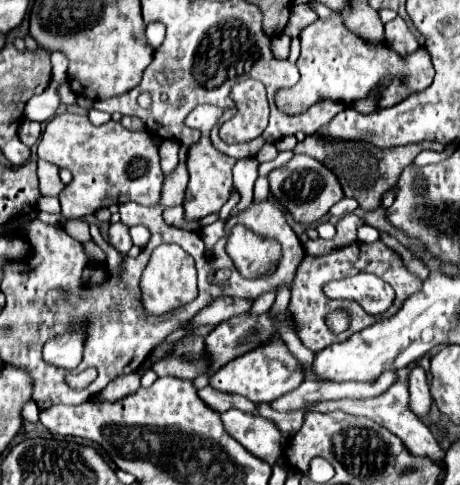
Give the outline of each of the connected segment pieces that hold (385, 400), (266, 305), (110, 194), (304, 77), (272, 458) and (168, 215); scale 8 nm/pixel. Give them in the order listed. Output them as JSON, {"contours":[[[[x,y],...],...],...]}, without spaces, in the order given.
{"contours":[[[[396,382],[394,386],[390,386],[388,392],[384,392],[382,396],[376,396],[376,398],[366,398],[366,400],[334,400],[334,402],[318,402],[314,404],[310,410],[314,412],[332,412],[332,410],[344,410],[348,414],[354,414],[354,416],[366,416],[366,418],[372,418],[374,422],[378,422],[380,426],[386,426],[392,434],[396,434],[398,438],[402,438],[404,446],[416,454],[416,456],[428,456],[428,458],[434,458],[434,460],[440,460],[444,462],[444,452],[442,448],[438,446],[438,440],[434,438],[434,434],[428,430],[428,426],[424,426],[408,408],[408,384],[406,382]]],[[[264,292],[260,298],[256,298],[254,308],[250,310],[250,314],[262,314],[262,312],[268,312],[268,310],[272,308],[272,304],[274,304],[274,298],[276,298],[274,292]]],[[[64,112],[48,122],[38,142],[38,158],[48,160],[58,168],[68,168],[74,176],[58,196],[62,216],[68,220],[90,216],[100,208],[124,204],[126,200],[146,208],[154,208],[160,201],[158,190],[162,190],[162,170],[158,148],[150,142],[146,130],[130,132],[114,120],[94,126],[86,114]]],[[[332,12],[328,18],[318,18],[316,22],[312,22],[308,28],[300,32],[300,42],[302,42],[302,54],[298,58],[300,80],[296,86],[280,90],[276,94],[276,104],[286,114],[304,112],[308,106],[320,100],[338,100],[344,104],[352,104],[354,100],[364,98],[382,78],[396,76],[396,80],[388,82],[386,90],[380,96],[380,108],[388,108],[398,104],[412,92],[428,88],[434,78],[434,66],[426,48],[418,48],[416,52],[402,58],[384,44],[372,46],[346,28],[340,12]]],[[[228,410],[222,414],[226,432],[236,438],[250,454],[262,458],[268,464],[276,464],[284,452],[286,440],[278,428],[262,416],[244,414],[240,410]]],[[[183,206],[169,207],[163,211],[163,219],[169,226],[174,228],[182,228],[182,230],[190,230],[190,232],[198,232],[198,222],[184,222]]]]}

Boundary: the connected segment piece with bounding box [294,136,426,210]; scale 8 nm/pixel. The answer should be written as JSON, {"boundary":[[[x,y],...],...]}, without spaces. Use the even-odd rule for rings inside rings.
{"boundary":[[[306,136],[302,142],[296,144],[294,154],[306,154],[322,162],[326,168],[330,168],[340,178],[340,184],[346,196],[356,198],[360,208],[374,210],[380,206],[382,194],[394,188],[402,170],[422,150],[426,150],[426,144],[406,144],[404,148],[386,148],[386,150],[378,150],[372,144],[362,144],[362,142],[340,142],[336,146],[322,146],[322,142],[316,136]]]}

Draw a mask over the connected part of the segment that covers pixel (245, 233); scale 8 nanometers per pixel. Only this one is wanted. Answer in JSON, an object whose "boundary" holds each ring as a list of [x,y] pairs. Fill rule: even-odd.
{"boundary":[[[238,224],[228,238],[226,252],[232,256],[238,272],[252,278],[270,268],[270,264],[280,256],[280,246],[276,240],[260,237]]]}

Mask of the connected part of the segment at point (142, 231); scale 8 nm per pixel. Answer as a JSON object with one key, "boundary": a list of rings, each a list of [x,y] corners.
{"boundary":[[[132,226],[130,228],[130,236],[132,236],[134,244],[144,248],[148,244],[148,240],[150,240],[150,230],[146,226]]]}

